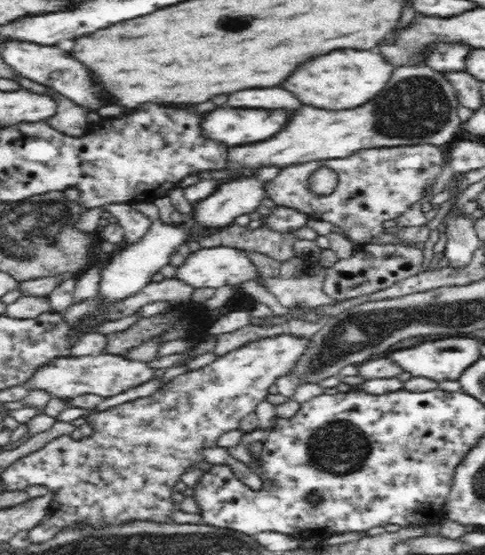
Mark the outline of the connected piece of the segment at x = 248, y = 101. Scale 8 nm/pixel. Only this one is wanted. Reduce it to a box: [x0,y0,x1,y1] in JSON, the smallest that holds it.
[229,88,299,108]

